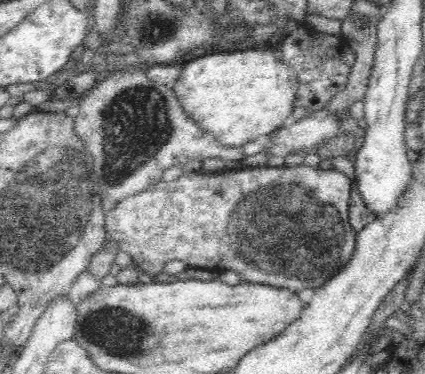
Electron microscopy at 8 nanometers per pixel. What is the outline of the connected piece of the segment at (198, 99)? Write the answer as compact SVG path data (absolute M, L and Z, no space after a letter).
M247 49L229 55L203 55L194 57L190 62L180 65L180 68L180 76L173 82L180 105L193 121L211 132L221 145L240 148L248 141L268 137L293 113L298 90L297 72L282 60L277 60L270 50Z

